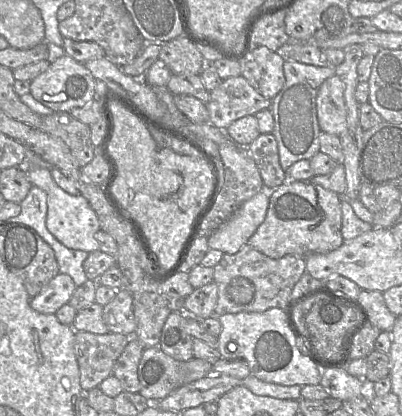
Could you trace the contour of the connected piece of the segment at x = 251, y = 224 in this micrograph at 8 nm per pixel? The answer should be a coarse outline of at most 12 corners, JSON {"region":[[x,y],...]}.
{"region":[[270,190],[244,202],[207,239],[235,254],[266,217]]}

